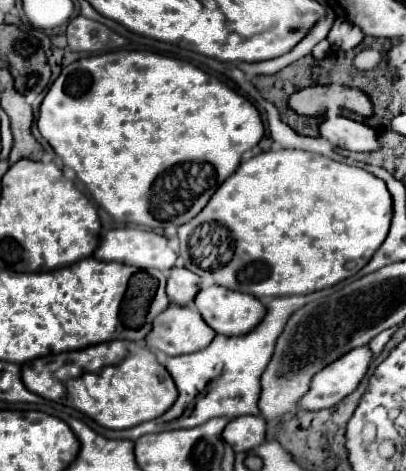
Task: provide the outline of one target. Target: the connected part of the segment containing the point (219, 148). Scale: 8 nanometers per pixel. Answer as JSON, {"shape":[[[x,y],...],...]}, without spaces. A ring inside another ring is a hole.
{"shape":[[[125,49],[85,57],[85,59],[79,59],[75,63],[67,65],[61,71],[61,75],[57,77],[57,81],[51,85],[49,93],[45,95],[45,99],[41,103],[37,127],[39,127],[41,135],[49,141],[49,145],[55,149],[55,153],[63,159],[65,167],[71,167],[77,173],[77,177],[85,183],[85,187],[89,189],[93,199],[115,221],[145,225],[145,227],[153,227],[153,229],[179,227],[185,221],[193,219],[207,205],[207,201],[211,199],[215,189],[239,167],[243,153],[253,149],[263,137],[263,123],[261,123],[261,117],[259,117],[259,111],[255,109],[255,105],[249,99],[245,99],[243,95],[239,95],[235,89],[231,89],[225,81],[201,71],[199,67],[195,67],[187,61],[171,59],[171,57],[159,55],[159,53],[151,53],[151,51],[125,51]]]}

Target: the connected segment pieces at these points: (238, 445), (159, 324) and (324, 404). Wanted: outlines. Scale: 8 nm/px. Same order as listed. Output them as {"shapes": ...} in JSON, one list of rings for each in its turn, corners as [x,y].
{"shapes":[[[[243,415],[237,419],[231,419],[229,425],[223,431],[223,439],[231,445],[235,453],[253,451],[265,441],[267,423],[263,417],[255,415]]],[[[169,305],[169,309],[153,321],[147,341],[167,355],[185,355],[205,349],[213,337],[213,329],[205,325],[193,305]]],[[[357,347],[345,357],[333,361],[319,373],[313,375],[305,397],[299,401],[301,411],[321,411],[337,405],[345,395],[349,395],[363,379],[371,363],[369,347]]]]}

